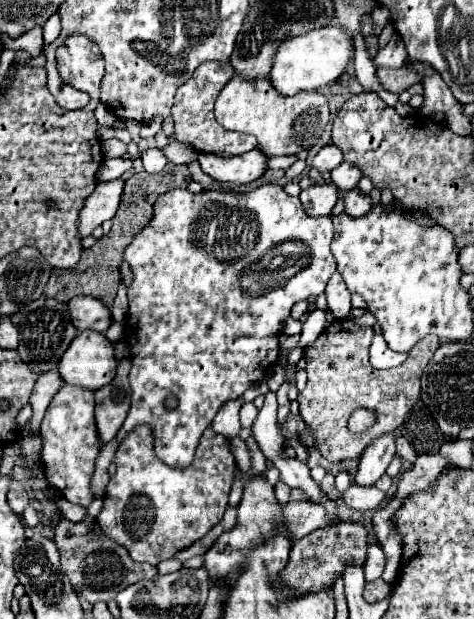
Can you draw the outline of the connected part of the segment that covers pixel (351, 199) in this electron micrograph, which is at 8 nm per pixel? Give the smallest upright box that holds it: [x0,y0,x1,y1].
[344,189,372,219]

